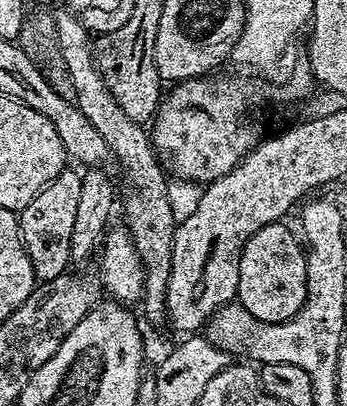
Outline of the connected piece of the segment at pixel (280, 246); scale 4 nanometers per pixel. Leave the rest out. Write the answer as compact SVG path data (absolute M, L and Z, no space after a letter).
M280 222L261 226L261 230L257 230L249 242L245 242L239 259L240 269L251 268L251 273L248 276L246 273L241 280L241 303L265 324L280 324L281 321L288 320L299 312L307 300L307 253L300 237L296 233L295 237L285 225L286 223Z

